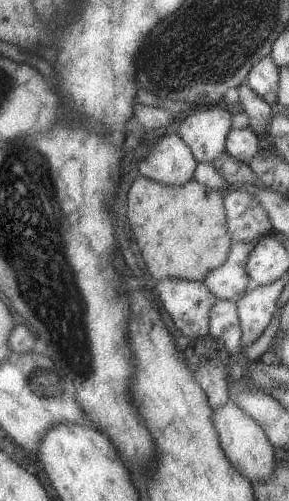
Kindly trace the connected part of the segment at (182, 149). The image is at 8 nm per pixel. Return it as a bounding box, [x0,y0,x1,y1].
[138,135,196,186]

